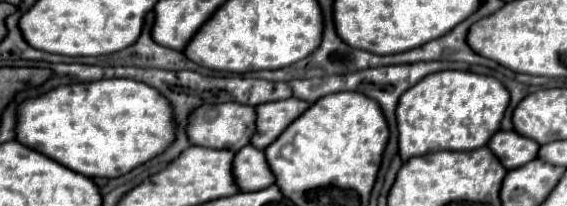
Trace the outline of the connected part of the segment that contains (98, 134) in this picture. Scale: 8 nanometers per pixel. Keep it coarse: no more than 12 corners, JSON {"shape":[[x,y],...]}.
{"shape":[[134,79],[56,87],[16,109],[16,141],[120,177],[174,141]]}

